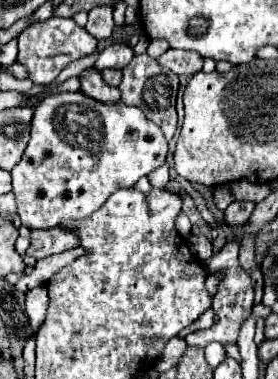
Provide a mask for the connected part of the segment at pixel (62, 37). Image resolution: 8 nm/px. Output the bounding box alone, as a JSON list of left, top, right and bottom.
[18,17,96,85]

